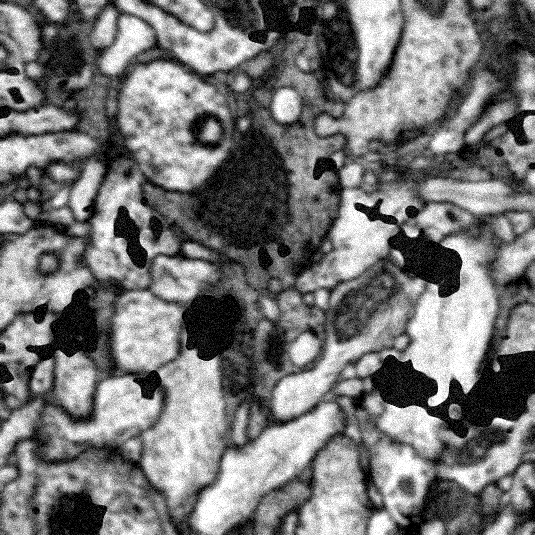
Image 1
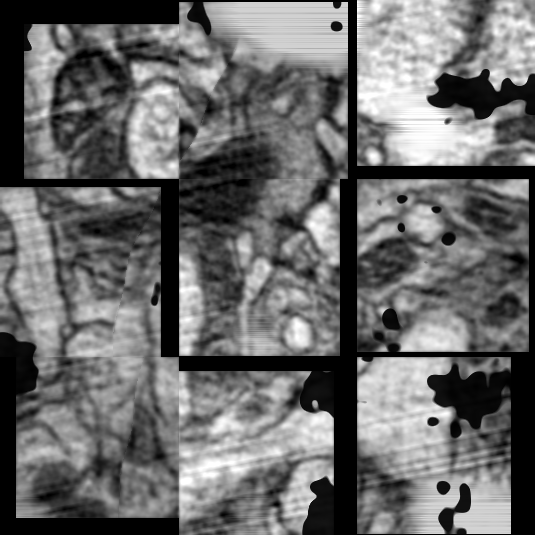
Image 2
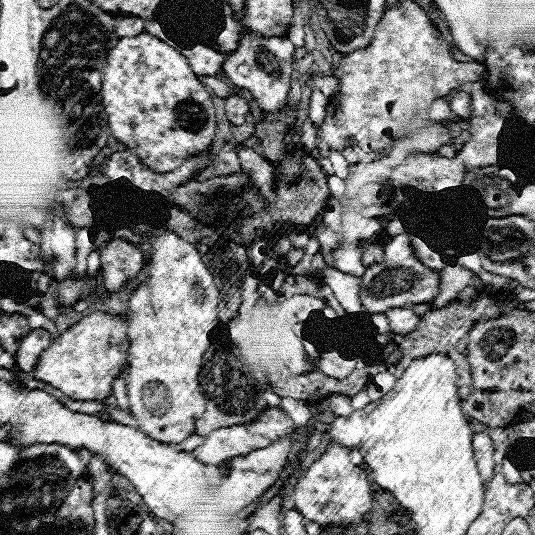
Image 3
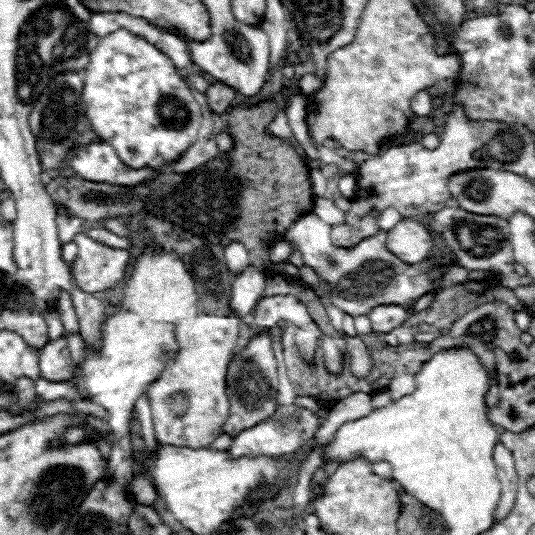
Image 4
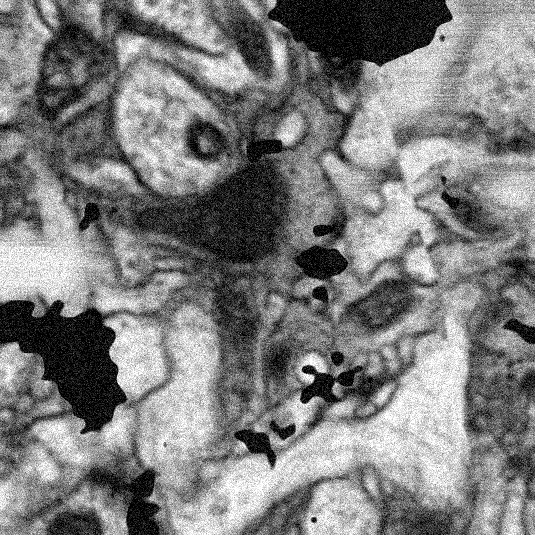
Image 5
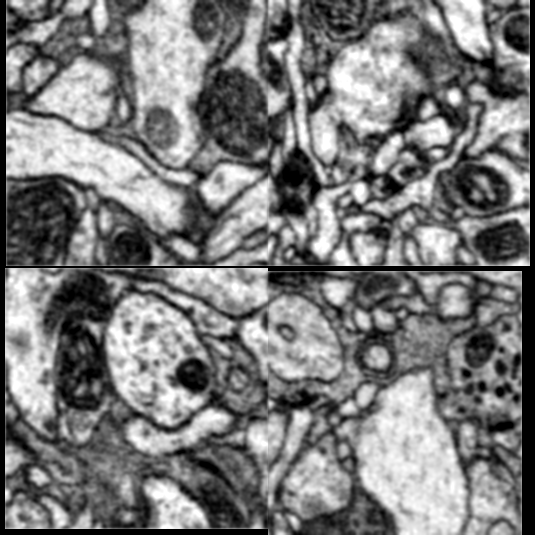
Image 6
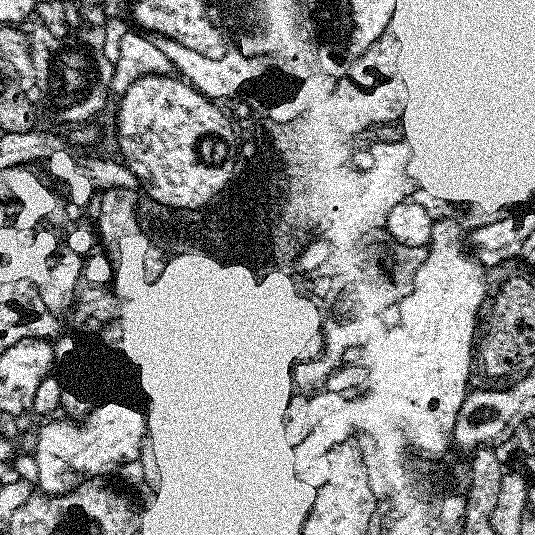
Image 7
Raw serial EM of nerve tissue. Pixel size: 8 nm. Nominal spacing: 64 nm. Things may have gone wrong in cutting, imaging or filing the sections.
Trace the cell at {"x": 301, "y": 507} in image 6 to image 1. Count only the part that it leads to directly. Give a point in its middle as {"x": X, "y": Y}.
{"x": 333, "y": 525}

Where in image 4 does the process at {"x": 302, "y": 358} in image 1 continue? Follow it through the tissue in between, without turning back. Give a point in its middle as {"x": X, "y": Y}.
{"x": 334, "y": 359}

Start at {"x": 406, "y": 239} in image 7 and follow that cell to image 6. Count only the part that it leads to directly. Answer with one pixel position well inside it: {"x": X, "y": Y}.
{"x": 438, "y": 247}

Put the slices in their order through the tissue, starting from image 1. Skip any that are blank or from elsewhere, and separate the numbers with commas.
1, 7, 5, 2, 4, 3, 6

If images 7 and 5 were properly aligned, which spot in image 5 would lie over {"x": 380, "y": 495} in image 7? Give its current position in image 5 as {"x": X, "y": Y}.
{"x": 381, "y": 520}

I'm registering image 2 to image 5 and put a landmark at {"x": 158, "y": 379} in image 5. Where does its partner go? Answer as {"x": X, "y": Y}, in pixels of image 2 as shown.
{"x": 143, "y": 352}

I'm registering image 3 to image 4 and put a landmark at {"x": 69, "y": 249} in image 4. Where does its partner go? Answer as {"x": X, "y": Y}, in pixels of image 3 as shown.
{"x": 90, "y": 254}

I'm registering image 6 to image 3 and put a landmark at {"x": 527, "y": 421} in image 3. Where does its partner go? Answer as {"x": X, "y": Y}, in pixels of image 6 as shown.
{"x": 513, "y": 424}

